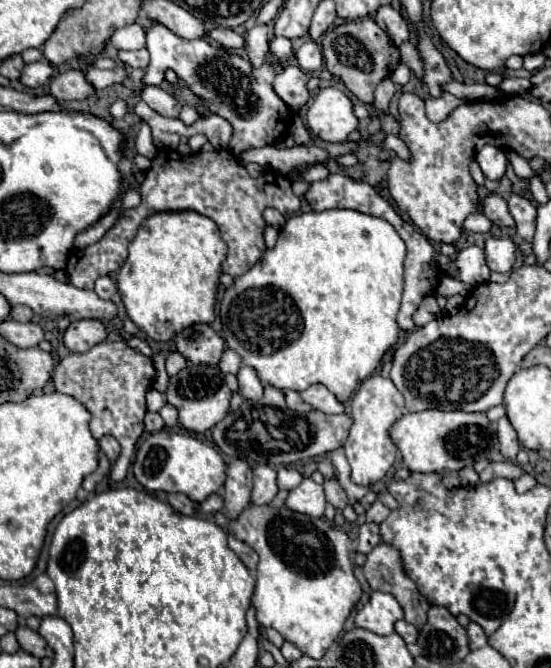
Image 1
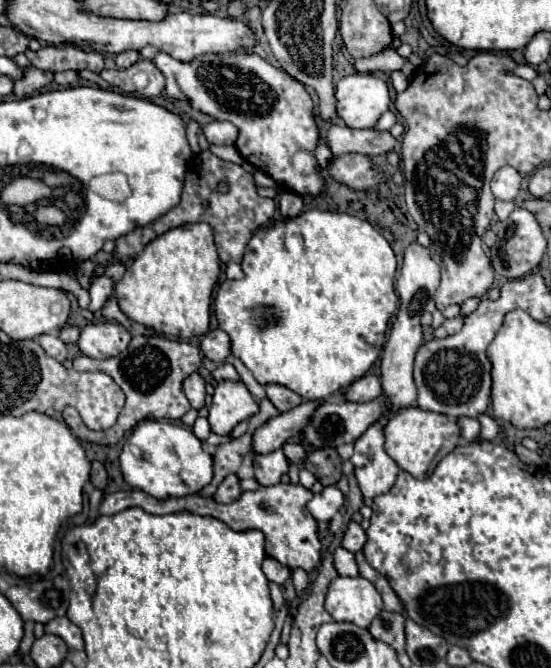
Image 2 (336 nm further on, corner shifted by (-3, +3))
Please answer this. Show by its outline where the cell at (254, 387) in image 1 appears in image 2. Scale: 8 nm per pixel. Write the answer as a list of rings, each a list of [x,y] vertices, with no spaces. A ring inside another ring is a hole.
[[[226,362],[226,364],[220,364],[220,366],[212,372],[212,378],[214,378],[216,382],[224,382],[224,380],[238,380],[240,376],[238,376],[236,368]]]

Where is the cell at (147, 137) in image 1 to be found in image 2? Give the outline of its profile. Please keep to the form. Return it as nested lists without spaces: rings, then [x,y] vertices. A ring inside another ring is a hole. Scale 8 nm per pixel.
[[[160,52],[154,58],[154,64],[160,68],[160,72],[166,78],[166,94],[170,98],[180,100],[180,96],[186,96],[190,100],[192,108],[212,116],[214,120],[232,122],[240,132],[236,148],[242,154],[242,158],[246,158],[252,166],[256,166],[270,178],[274,178],[274,182],[278,186],[282,186],[284,190],[292,190],[300,196],[306,196],[306,194],[316,196],[322,190],[322,178],[318,172],[316,158],[314,158],[314,150],[316,150],[320,136],[318,136],[316,122],[312,118],[312,100],[310,100],[308,92],[304,90],[304,86],[300,82],[296,82],[296,78],[280,72],[270,62],[260,58],[256,52],[222,54],[222,56],[206,54],[200,58],[194,58],[192,62],[186,62],[186,64]]]

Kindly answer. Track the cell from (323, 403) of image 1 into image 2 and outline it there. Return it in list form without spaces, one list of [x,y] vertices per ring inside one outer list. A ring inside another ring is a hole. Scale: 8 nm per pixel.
[[[366,374],[362,378],[358,378],[350,388],[348,392],[344,394],[346,400],[350,402],[370,402],[374,398],[378,398],[382,394],[382,386],[380,386],[380,378],[378,376],[372,376],[372,374]]]

